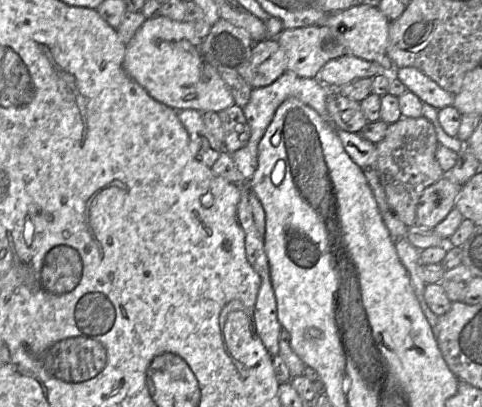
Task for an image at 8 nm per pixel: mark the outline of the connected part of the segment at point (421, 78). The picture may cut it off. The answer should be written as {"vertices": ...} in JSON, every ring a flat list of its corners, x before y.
{"vertices":[[414,67,394,68,392,75,422,102,438,110,453,105,455,95,443,90,436,82]]}

